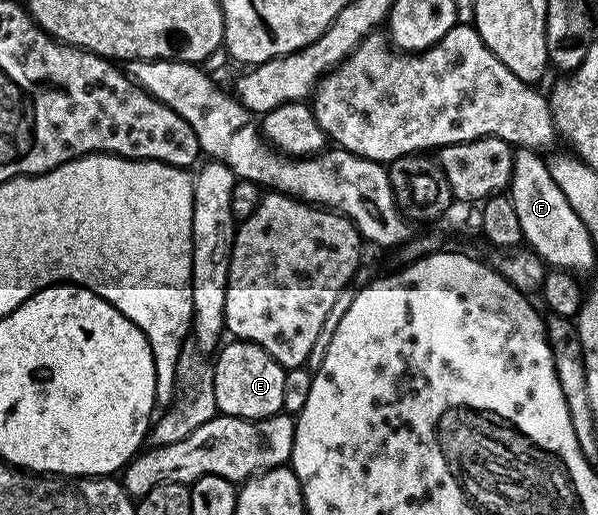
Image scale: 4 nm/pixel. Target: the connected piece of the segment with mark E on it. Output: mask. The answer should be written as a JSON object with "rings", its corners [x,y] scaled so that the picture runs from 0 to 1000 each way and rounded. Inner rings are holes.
{"rings":[[[385,662],[375,674],[363,683],[365,699],[355,705],[365,798],[403,814],[440,814],[467,804],[478,783],[480,715],[468,711],[446,682],[435,678],[435,670],[426,666]]]}

